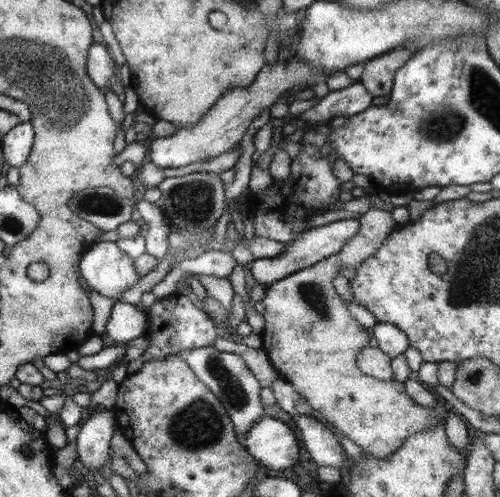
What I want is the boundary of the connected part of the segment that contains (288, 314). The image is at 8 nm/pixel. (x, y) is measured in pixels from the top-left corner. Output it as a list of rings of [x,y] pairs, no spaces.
[[[373,207],[360,216],[358,222],[359,231],[354,237],[349,238],[349,241],[345,241],[345,245],[337,254],[289,274],[264,289],[264,297],[261,300],[264,306],[262,313],[264,326],[260,335],[260,345],[279,377],[290,384],[313,410],[317,410],[339,433],[347,436],[365,453],[375,458],[386,459],[401,446],[407,435],[425,431],[433,427],[435,423],[445,422],[447,411],[441,405],[421,408],[408,398],[404,383],[391,380],[380,381],[363,374],[357,368],[357,362],[355,362],[357,354],[368,347],[367,342],[371,336],[368,330],[359,326],[351,318],[343,299],[335,292],[332,280],[342,267],[355,268],[361,261],[377,252],[385,237],[397,227],[389,213]]]

